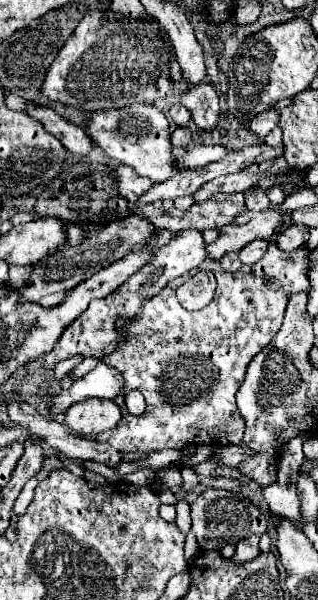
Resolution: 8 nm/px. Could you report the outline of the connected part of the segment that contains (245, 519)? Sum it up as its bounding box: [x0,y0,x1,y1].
[191,488,267,550]

